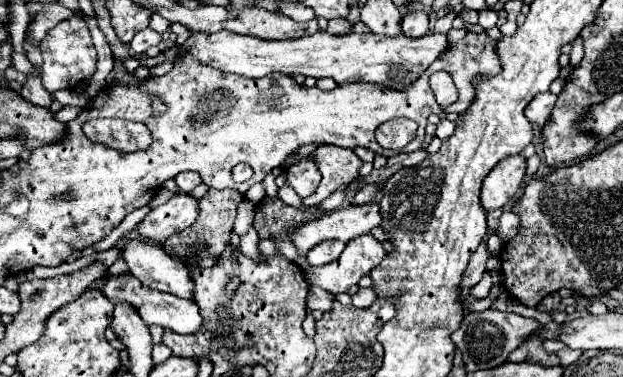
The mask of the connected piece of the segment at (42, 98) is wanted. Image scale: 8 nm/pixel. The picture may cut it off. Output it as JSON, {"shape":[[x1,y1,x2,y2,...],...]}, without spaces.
{"shape":[[35,68,35,70,37,70,35,76,27,76,27,82,21,88,21,96,25,100,29,100,31,104,49,106,51,100,53,100,53,96,41,86,41,68]]}

